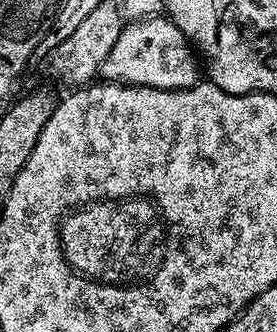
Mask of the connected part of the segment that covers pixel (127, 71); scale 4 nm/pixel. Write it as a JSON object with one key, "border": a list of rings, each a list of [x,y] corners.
{"border":[[[169,17],[136,18],[123,25],[116,44],[112,44],[112,52],[104,60],[100,74],[103,79],[121,80],[135,86],[183,90],[199,82],[200,58],[190,39],[180,32],[180,28],[176,28]]]}

